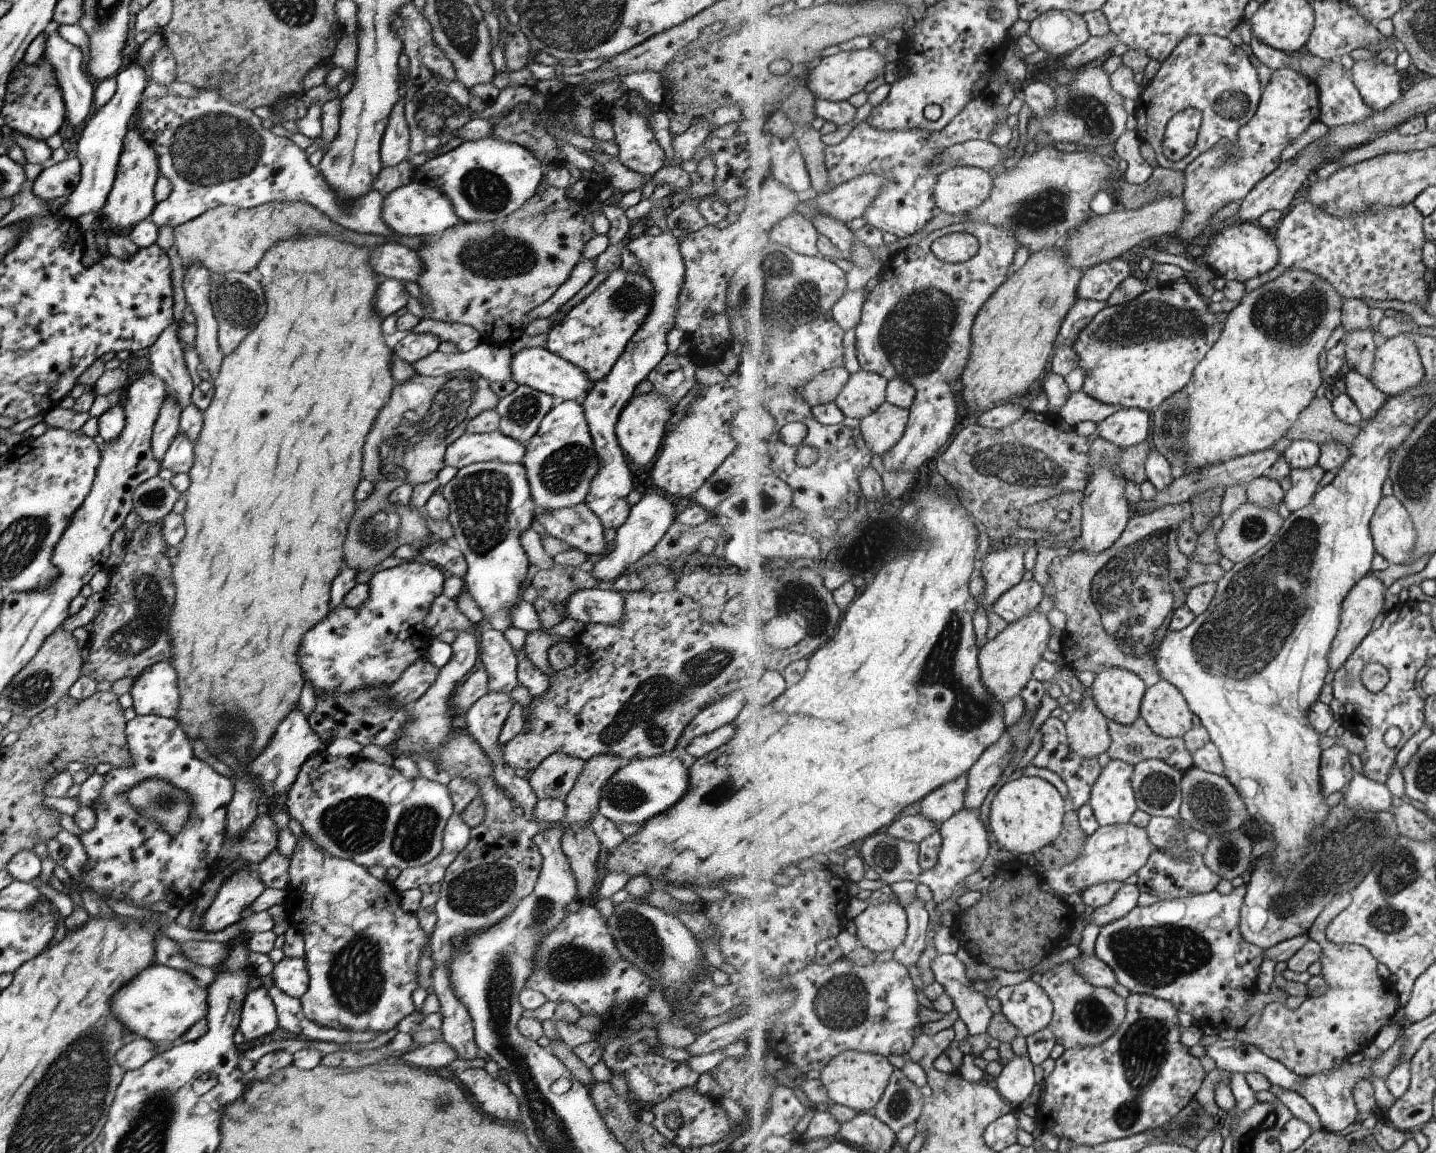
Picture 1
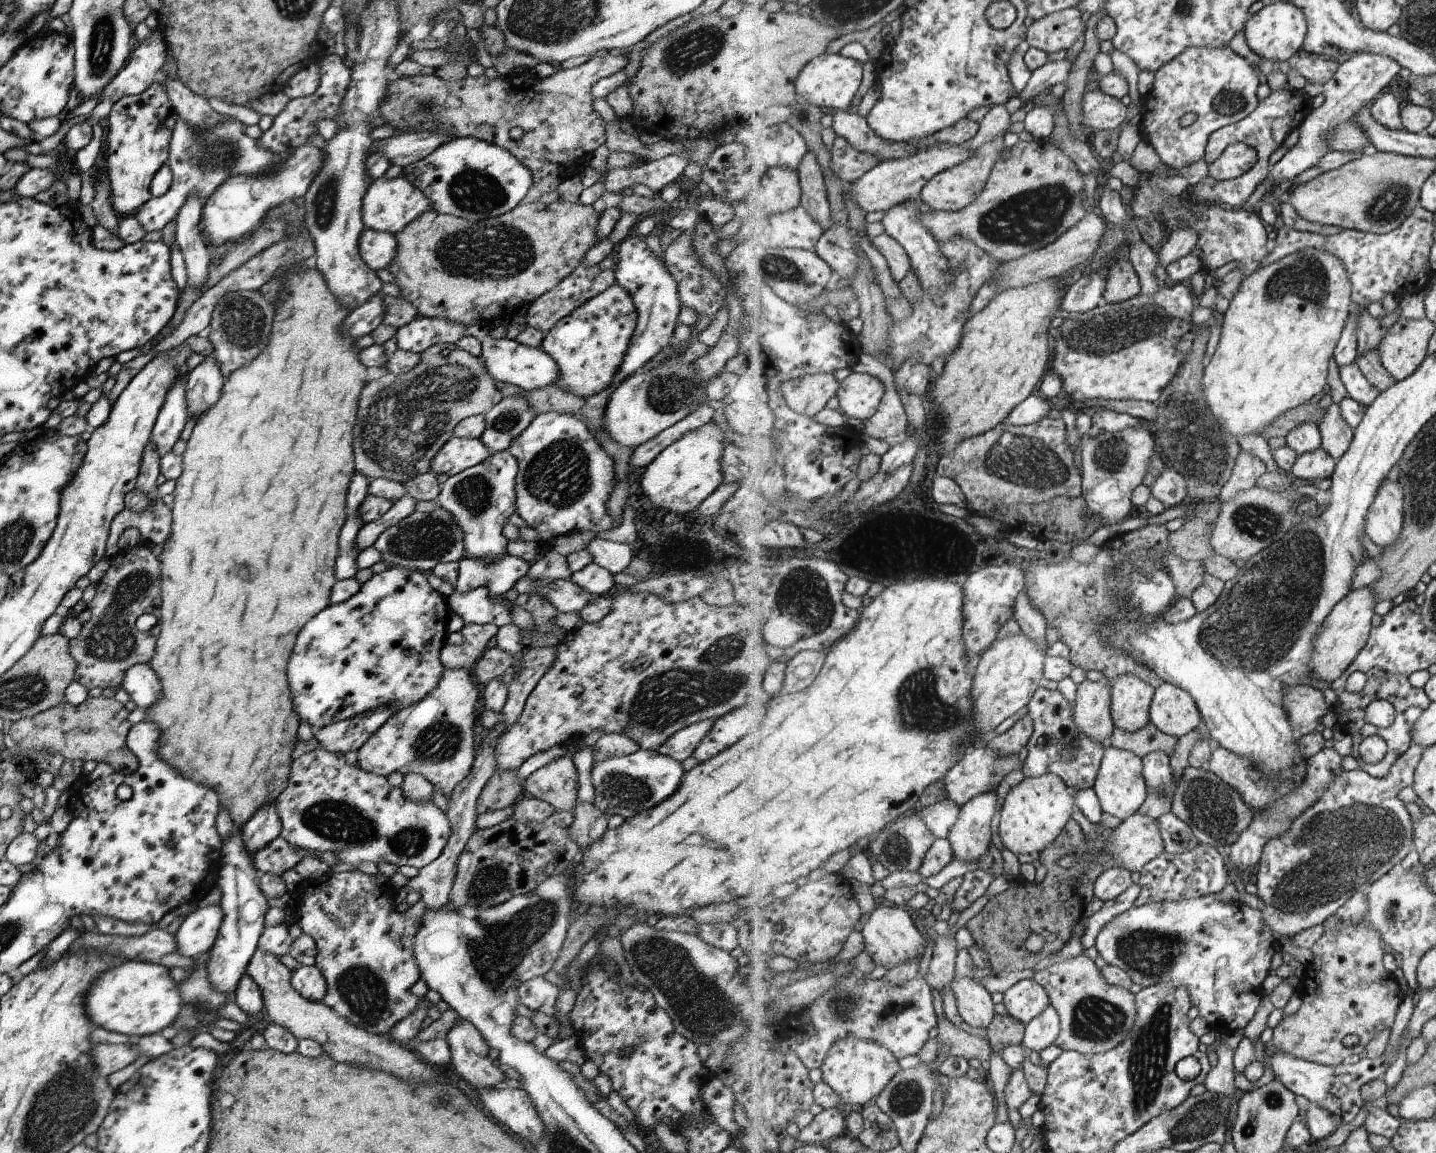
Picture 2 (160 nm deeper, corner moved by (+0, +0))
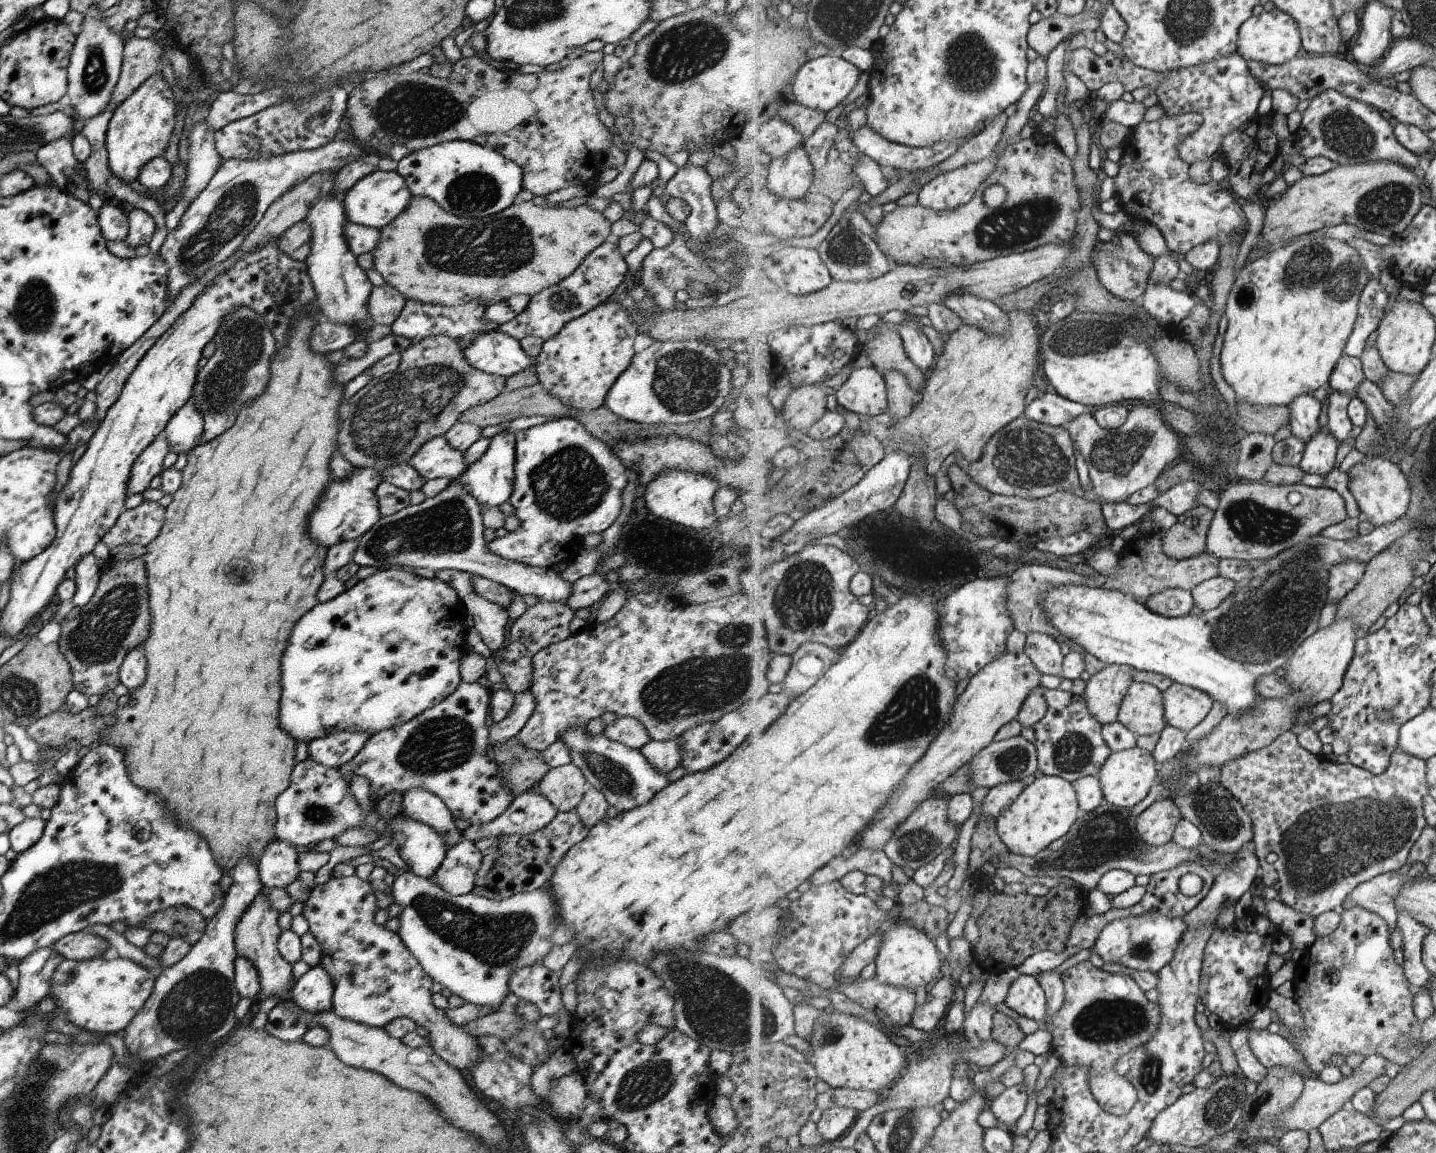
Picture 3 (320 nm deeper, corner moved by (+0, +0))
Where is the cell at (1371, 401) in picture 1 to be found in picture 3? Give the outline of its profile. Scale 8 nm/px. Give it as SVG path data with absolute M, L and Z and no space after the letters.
M1343 356L1335 366L1335 371L1331 376L1330 388L1333 391L1343 393L1353 393L1363 386L1367 380L1364 366L1360 359L1351 356Z

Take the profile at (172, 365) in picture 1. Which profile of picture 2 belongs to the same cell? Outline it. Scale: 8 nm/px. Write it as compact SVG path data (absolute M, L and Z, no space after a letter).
M185 374L178 377L165 394L164 404L150 433L149 443L159 459L171 451L188 419L184 402L184 380Z

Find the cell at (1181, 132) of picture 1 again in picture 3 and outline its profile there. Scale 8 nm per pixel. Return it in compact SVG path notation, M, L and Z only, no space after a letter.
M1185 113L1177 114L1175 117L1164 115L1155 122L1141 122L1131 129L1121 147L1123 152L1118 162L1121 172L1114 179L1121 210L1125 210L1133 220L1157 226L1169 249L1180 255L1187 254L1189 250L1197 246L1203 246L1205 242L1219 242L1223 246L1233 240L1232 236L1236 236L1235 234L1244 233L1245 236L1249 226L1243 208L1237 205L1237 200L1233 196L1234 192L1223 188L1219 182L1215 181L1205 184L1193 182L1190 176L1191 165L1179 156L1178 147L1199 129L1203 121L1201 114Z

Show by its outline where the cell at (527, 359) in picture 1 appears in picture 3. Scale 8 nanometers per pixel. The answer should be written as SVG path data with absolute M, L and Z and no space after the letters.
M500 331L481 333L459 349L474 370L505 379L534 365L534 360L520 348L519 341Z

